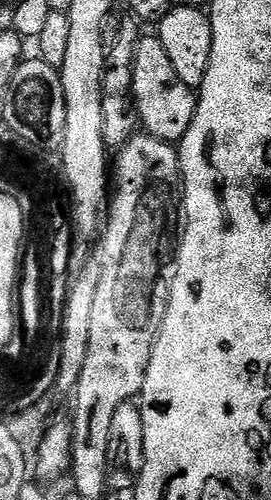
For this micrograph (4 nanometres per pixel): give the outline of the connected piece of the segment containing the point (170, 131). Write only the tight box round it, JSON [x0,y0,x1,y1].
[132,37,198,144]

